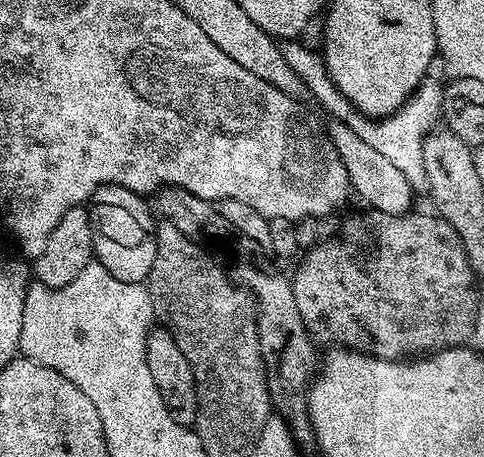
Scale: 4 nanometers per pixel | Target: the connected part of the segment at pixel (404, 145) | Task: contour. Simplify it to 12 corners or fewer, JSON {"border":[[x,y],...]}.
{"border":[[427,78],[361,140],[426,188],[422,141],[442,115],[443,81]]}

